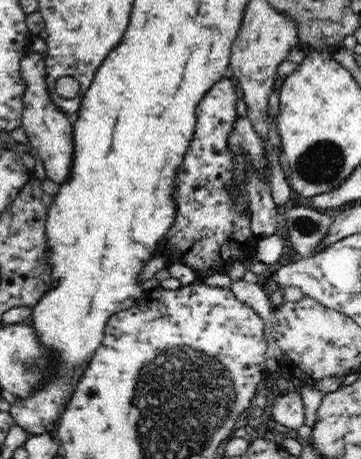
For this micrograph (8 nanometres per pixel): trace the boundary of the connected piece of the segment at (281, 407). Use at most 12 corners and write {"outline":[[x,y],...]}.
{"outline":[[298,389],[279,395],[273,417],[293,434],[305,425]]}

